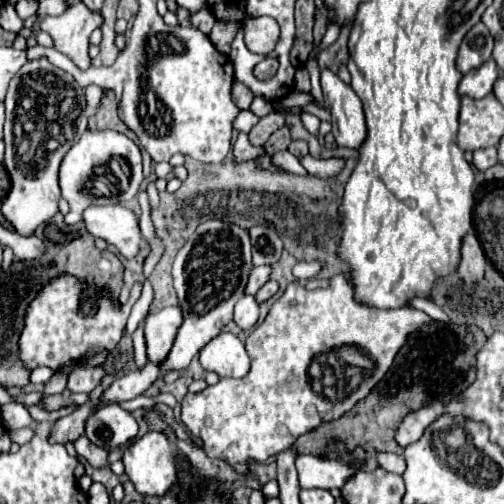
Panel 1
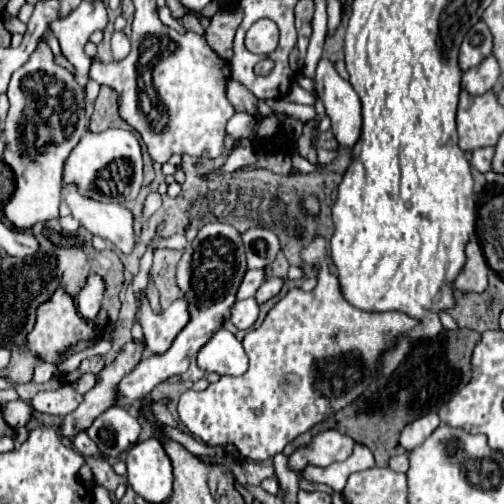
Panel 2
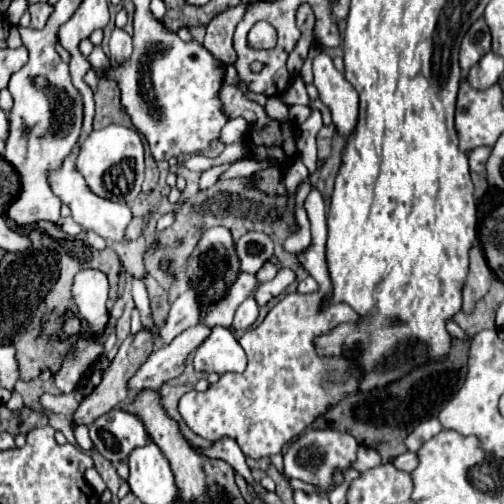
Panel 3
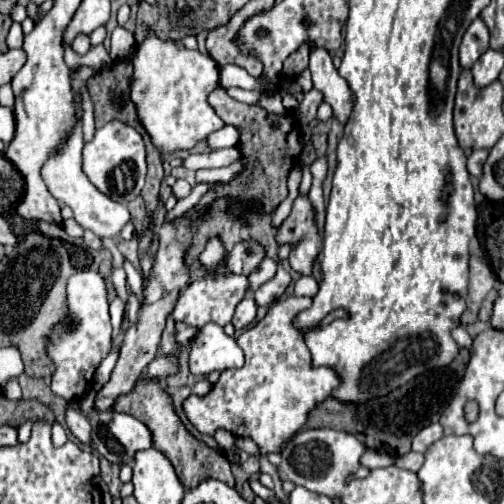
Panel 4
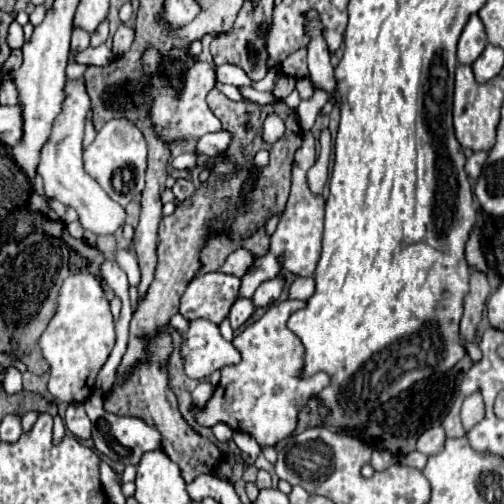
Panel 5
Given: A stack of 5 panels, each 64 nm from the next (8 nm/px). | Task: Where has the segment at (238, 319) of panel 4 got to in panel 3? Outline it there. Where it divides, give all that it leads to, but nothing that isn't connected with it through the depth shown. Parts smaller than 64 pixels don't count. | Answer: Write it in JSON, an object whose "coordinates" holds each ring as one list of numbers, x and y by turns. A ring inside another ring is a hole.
{"coordinates":[[248,296,236,310,236,316,234,316,234,322,232,322,232,328,234,330,246,330,250,328,258,318,258,304,254,300,254,296]]}

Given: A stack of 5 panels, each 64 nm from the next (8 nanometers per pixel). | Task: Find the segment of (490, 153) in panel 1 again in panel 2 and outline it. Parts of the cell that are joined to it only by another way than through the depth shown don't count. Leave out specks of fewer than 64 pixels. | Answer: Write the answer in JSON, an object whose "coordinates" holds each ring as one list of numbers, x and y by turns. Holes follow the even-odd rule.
{"coordinates":[[478,148,472,152,472,168,476,168,478,172,486,174,490,170,490,162,492,162,492,156,494,156,494,148]]}

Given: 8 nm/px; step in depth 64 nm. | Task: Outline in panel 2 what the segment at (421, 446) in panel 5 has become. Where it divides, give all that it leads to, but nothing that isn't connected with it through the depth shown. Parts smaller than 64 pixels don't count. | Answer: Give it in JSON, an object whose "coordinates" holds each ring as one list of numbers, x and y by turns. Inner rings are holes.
{"coordinates":[[428,412,428,414,424,414,424,416,418,418,418,420,414,420,412,424,408,424,408,426,402,430,400,444,410,452,412,448,420,446,438,426,440,426,438,414,436,414,436,412]]}

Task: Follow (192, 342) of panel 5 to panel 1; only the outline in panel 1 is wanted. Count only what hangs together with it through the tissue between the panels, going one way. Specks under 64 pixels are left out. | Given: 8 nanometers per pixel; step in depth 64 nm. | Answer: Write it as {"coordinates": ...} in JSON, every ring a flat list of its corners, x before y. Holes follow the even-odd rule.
{"coordinates":[[220,332,214,340,210,340,202,350,200,350,200,364,208,372,216,372,218,376,230,376,230,378,242,378,250,370,250,358,246,354,244,344,230,332]]}

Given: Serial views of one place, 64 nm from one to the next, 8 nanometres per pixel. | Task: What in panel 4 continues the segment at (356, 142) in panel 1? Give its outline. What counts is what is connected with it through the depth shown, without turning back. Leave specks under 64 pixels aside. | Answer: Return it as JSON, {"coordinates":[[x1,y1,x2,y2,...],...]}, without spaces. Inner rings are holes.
{"coordinates":[[326,48,310,50,310,72,312,72,314,88,324,94,324,102,328,102,332,106,338,122,344,124,352,112,354,96,352,96,346,80,334,68,332,58]]}

